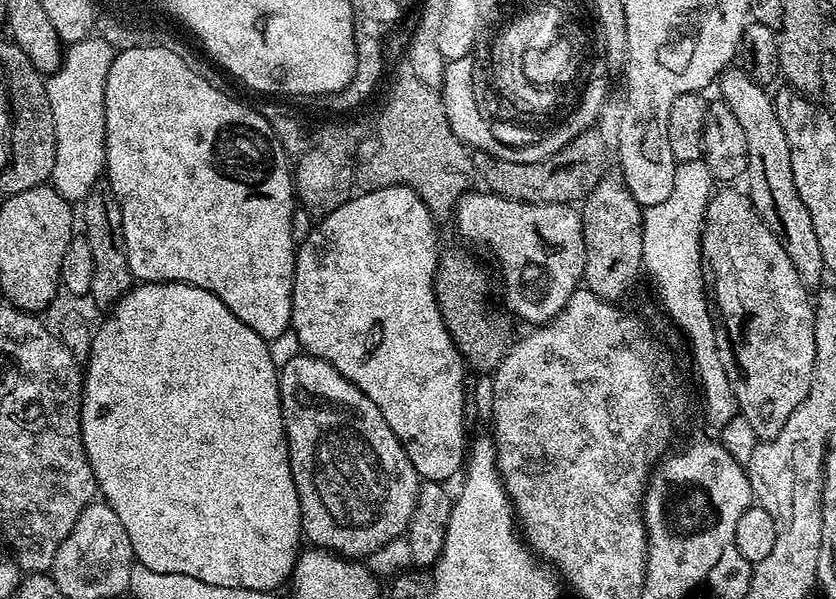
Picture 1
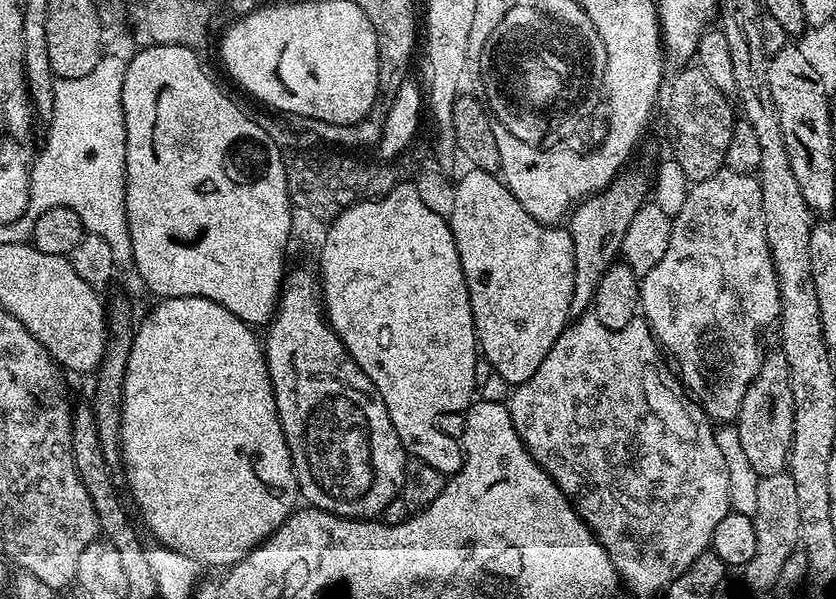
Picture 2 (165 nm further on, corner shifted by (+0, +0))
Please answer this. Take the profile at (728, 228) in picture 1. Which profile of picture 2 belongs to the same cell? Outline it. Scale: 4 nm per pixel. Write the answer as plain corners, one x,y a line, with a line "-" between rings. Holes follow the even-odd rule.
757,378
749,384
746,398
740,403
740,414
734,421
743,452
759,477
785,471
794,426
794,402
787,379
764,379

